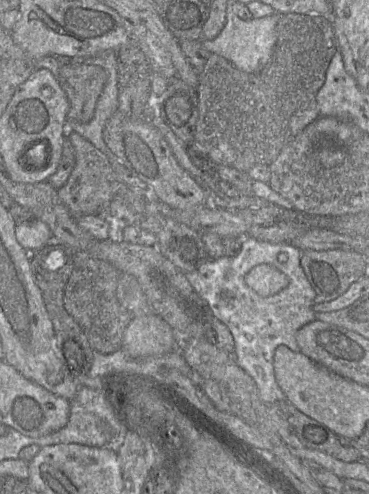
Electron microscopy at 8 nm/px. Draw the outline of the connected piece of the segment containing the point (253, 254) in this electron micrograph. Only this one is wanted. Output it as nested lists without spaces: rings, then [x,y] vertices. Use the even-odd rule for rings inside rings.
[[[248,237],[242,241],[238,255],[208,259],[197,270],[186,273],[188,282],[207,302],[213,316],[230,330],[235,343],[234,360],[253,379],[259,398],[265,404],[286,400],[274,374],[273,356],[276,348],[283,345],[294,352],[300,352],[295,338],[296,332],[317,320],[313,309],[315,291],[300,265],[301,255],[302,251],[290,243],[270,243]],[[280,253],[287,254],[286,262],[279,262]],[[260,264],[272,265],[284,273],[289,279],[288,286],[268,297],[262,297],[250,289],[245,283],[245,276]]]

